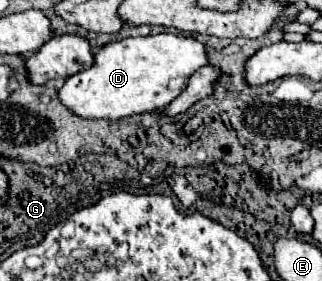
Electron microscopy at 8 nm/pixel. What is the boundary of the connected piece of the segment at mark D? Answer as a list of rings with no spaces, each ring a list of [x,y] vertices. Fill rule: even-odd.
[[[156,34],[146,38],[126,38],[118,42],[110,42],[104,48],[94,52],[94,64],[88,70],[76,72],[64,80],[64,86],[58,90],[58,100],[64,108],[80,118],[108,118],[120,120],[132,114],[144,114],[166,108],[186,86],[190,74],[194,70],[206,66],[206,50],[196,38],[176,36],[176,34]]]

